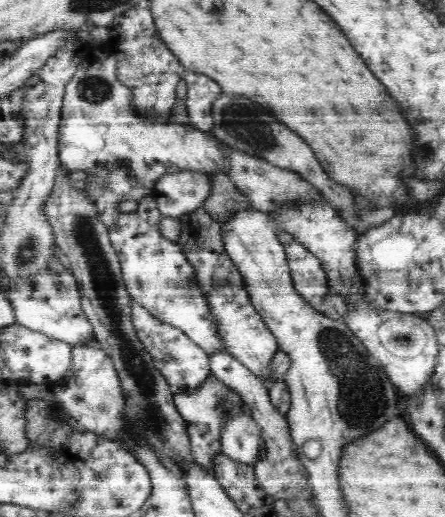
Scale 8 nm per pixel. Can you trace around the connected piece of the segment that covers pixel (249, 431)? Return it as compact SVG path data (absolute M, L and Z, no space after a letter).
M248 412L240 413L226 423L222 435L222 451L240 465L254 468L260 461L262 429L252 420Z

